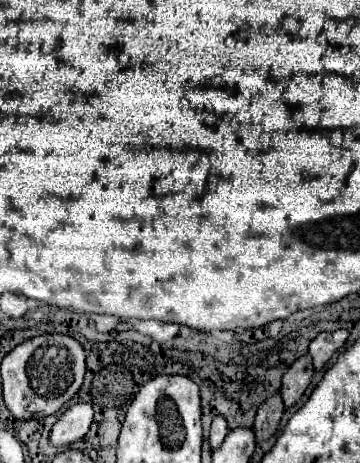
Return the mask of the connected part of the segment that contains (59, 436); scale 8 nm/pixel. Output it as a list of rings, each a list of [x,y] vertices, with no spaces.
[[[76,403],[70,409],[66,409],[52,427],[52,435],[50,435],[52,445],[70,447],[72,443],[80,441],[88,433],[92,425],[92,417],[94,417],[94,409],[90,403]]]

